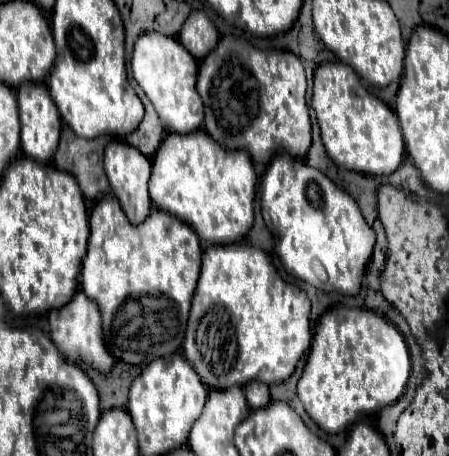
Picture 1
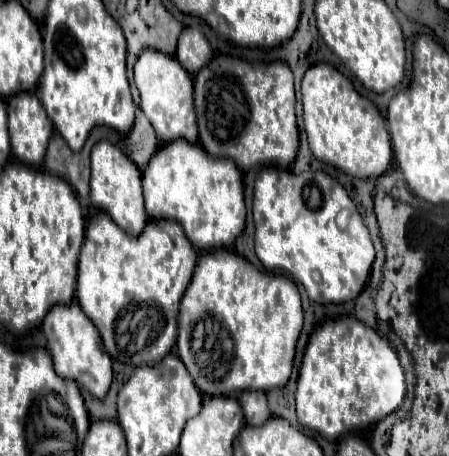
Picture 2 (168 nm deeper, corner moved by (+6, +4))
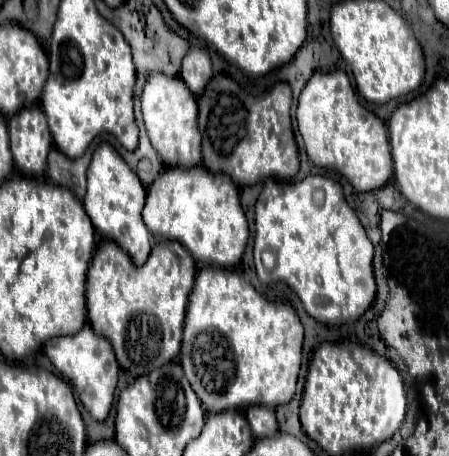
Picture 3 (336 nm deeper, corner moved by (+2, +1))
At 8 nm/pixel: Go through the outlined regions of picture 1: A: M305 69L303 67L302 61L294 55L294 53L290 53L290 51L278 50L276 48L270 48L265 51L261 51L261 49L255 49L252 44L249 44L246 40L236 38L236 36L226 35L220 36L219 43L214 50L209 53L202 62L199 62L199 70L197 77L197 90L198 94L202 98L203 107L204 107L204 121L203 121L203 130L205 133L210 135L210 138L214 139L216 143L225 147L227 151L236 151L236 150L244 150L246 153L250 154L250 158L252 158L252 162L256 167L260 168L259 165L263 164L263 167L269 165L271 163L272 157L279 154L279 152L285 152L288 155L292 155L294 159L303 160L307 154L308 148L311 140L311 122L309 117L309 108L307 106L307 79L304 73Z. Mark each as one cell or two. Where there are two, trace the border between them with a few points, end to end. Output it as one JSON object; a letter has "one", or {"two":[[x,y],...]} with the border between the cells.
{"A":"one"}

